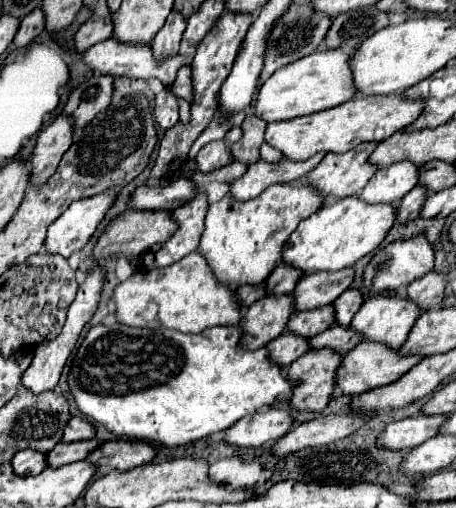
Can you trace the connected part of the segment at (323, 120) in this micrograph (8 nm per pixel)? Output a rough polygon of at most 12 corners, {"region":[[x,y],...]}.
{"region":[[352,97],[268,123],[266,143],[292,161],[380,143],[420,101]]}

